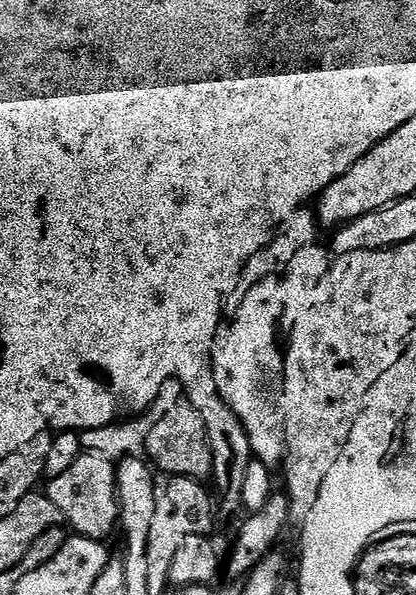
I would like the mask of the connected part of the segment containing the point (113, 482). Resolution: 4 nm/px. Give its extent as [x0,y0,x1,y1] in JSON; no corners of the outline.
[45,453,119,540]

